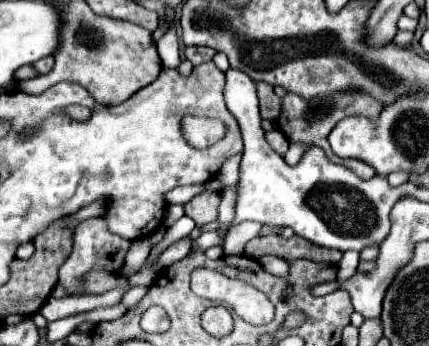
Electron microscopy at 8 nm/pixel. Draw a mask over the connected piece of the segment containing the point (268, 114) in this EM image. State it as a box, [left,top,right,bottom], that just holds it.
[258,82,280,120]

